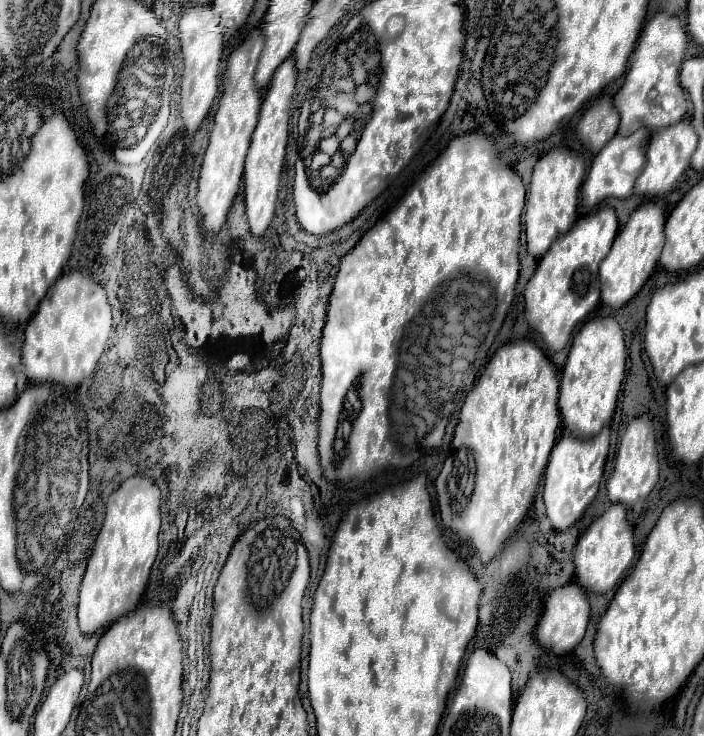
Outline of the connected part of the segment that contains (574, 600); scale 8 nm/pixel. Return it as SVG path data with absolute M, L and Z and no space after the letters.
M569 583L565 587L557 587L547 603L545 603L545 613L539 621L537 627L537 641L539 645L543 645L545 649L553 651L553 653L569 653L585 635L587 623L589 623L589 601L585 591L577 585L577 583Z

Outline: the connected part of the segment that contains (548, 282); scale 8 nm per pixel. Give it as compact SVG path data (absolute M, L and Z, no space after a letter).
M601 207L591 215L581 217L565 237L549 247L549 253L541 257L535 275L525 289L525 319L541 333L551 351L561 351L573 329L585 321L585 317L599 303L599 261L609 253L611 243L619 231L617 215L611 207Z

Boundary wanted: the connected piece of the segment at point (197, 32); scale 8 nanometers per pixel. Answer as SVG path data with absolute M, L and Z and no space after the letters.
M211 5L189 7L179 21L179 41L183 51L183 79L181 79L181 117L189 133L201 125L207 117L217 91L219 91L219 71L223 55L223 33L219 29L219 19Z

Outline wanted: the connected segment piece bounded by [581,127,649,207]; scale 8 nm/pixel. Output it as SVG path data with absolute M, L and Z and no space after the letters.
M645 127L637 129L631 135L615 135L593 159L591 169L587 173L587 181L581 187L581 199L587 207L595 207L599 201L607 199L607 197L617 197L617 199L625 199L631 195L633 185L637 181L637 177L641 175L641 169L645 165L645 149L647 149L647 141L649 141L649 131Z

